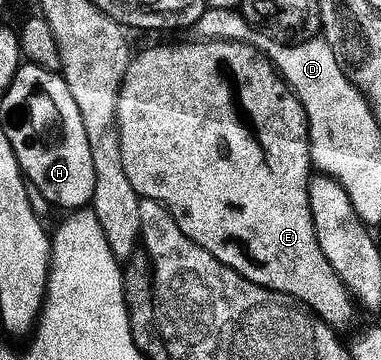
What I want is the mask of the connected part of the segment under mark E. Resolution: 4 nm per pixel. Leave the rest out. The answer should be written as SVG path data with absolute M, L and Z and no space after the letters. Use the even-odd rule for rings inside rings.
M189 39L182 40L180 43L171 43L170 45L157 45L154 49L145 49L136 54L134 56L133 61L129 64L129 69L125 73L125 81L121 85L121 93L119 95L119 101L117 103L117 130L119 131L119 135L121 136L121 150L123 151L123 167L127 171L127 179L131 179L131 187L135 187L135 191L139 194L141 198L146 201L157 201L163 206L165 210L167 210L170 215L173 216L175 219L175 223L179 227L179 231L183 231L183 235L187 235L187 239L191 239L191 243L195 243L199 247L203 247L203 251L211 251L211 255L215 255L215 259L219 259L219 263L223 263L227 267L231 267L231 271L235 271L239 275L243 275L243 279L251 279L251 283L255 283L259 287L267 287L271 291L275 291L276 293L282 293L283 295L287 295L288 297L293 297L296 301L300 301L302 305L305 306L306 309L311 310L312 313L316 317L321 318L321 320L326 321L328 325L332 325L334 327L340 327L340 325L349 325L353 321L353 309L355 310L355 298L352 293L349 292L349 288L343 284L343 282L339 279L339 275L335 275L335 267L331 267L331 263L327 263L327 255L323 255L323 247L319 247L319 239L315 235L315 223L313 222L313 211L311 209L311 203L309 202L309 186L311 184L310 178L305 178L308 175L310 169L310 141L309 141L309 121L305 116L305 109L300 104L293 104L288 105L285 102L285 97L281 94L281 87L283 88L282 82L279 80L278 74L274 72L271 68L270 62L268 60L265 61L263 58L260 57L259 54L256 53L255 50L252 49L253 45L243 42L243 41L233 41L233 40L215 40L215 47L217 49L225 49L225 55L231 55L231 57L237 57L239 59L239 65L243 65L243 67L239 67L239 71L243 73L241 75L241 81L243 81L243 106L241 103L237 103L237 99L235 97L225 97L225 93L221 93L221 95L217 95L215 97L215 91L213 89L197 89L197 87L193 87L195 91L205 91L201 97L195 97L195 95L187 95L185 93L185 87L181 89L179 87L179 75L177 75L177 55L181 55L179 51L187 51L183 47L189 47ZM267 107L271 107L273 109L273 117L275 117L275 124L272 126L274 130L281 131L282 133L279 137L279 141L283 144L285 150L289 156L285 155L272 155L271 153L271 137L269 134L270 132L263 131L260 128L257 128L257 119L255 119L255 115L253 115L253 109L267 109Z

